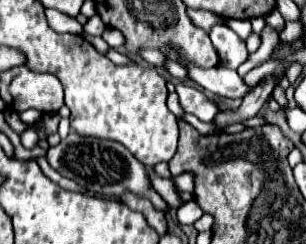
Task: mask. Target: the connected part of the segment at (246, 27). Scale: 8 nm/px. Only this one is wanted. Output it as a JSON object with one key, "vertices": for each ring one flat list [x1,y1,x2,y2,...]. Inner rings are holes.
{"vertices":[[230,19,230,21,226,21,226,25,228,27,232,27,238,35,240,35,240,39,246,39,250,33,252,33,252,25,250,25,250,21,236,21,236,19]]}

